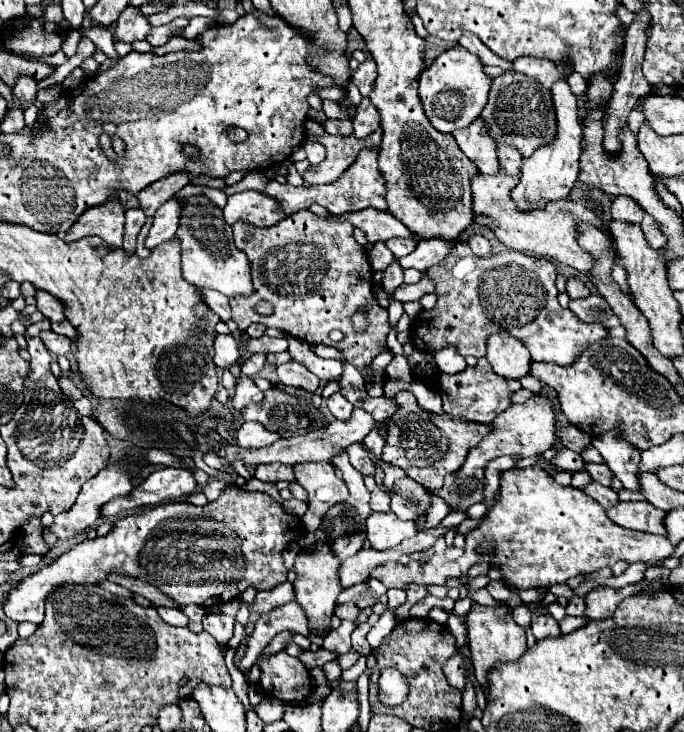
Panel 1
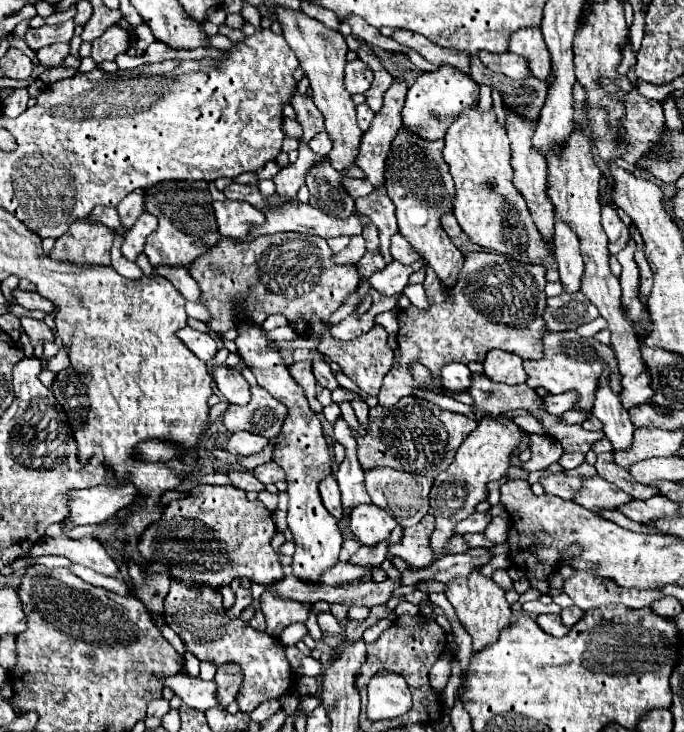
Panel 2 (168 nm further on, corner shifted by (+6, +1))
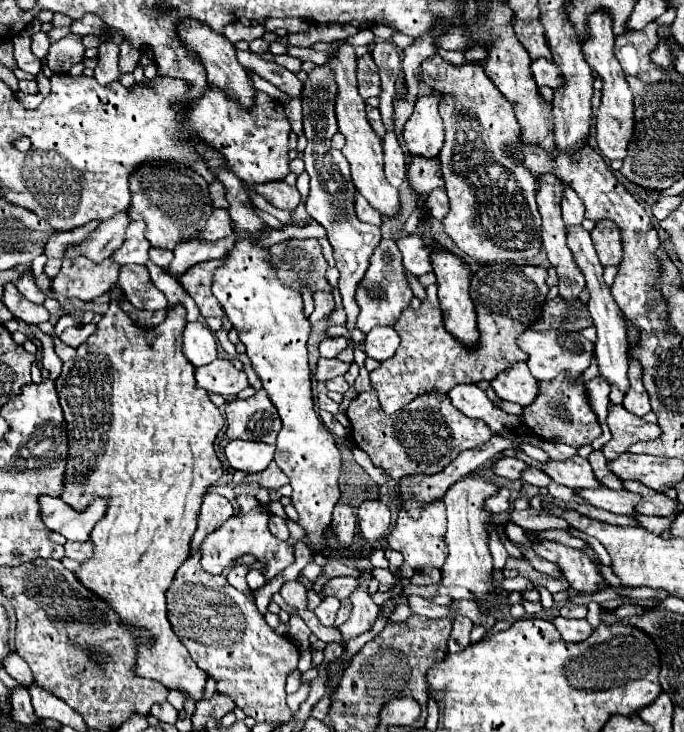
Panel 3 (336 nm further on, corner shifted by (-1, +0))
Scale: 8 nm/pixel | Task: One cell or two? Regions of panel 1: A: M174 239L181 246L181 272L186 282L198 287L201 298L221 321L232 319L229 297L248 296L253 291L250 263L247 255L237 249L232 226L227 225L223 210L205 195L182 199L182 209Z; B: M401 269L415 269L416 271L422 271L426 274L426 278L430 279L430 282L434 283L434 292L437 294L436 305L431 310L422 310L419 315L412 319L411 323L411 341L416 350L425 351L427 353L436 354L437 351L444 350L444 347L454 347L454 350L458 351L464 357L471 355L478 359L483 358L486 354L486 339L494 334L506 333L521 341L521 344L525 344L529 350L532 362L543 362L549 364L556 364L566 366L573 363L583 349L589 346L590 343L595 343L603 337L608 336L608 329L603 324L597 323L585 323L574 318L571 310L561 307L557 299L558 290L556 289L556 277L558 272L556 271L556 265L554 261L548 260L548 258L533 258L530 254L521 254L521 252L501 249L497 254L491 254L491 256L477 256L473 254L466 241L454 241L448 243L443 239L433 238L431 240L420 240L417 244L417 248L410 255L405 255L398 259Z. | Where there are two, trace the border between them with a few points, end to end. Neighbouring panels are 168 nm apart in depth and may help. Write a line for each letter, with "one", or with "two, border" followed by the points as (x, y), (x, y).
A: two, border (198, 288), (218, 290), (228, 298)
B: two, border (456, 241), (442, 259), (424, 272)

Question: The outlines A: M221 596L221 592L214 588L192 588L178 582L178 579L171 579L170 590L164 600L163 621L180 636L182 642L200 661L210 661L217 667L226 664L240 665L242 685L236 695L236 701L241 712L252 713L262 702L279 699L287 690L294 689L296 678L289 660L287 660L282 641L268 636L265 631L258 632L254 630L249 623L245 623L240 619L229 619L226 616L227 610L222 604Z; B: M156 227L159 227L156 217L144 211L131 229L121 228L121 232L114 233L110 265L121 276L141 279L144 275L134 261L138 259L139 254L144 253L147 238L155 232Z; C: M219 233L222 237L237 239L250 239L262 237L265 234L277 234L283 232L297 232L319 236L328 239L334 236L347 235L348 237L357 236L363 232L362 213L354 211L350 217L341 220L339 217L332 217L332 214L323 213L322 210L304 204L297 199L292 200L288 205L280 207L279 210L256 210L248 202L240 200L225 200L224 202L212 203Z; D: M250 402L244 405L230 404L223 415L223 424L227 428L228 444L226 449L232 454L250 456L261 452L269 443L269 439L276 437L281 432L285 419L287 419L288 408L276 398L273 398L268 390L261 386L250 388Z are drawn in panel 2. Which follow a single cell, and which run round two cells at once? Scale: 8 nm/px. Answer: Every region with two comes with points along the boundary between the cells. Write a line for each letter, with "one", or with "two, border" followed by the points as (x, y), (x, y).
A: one
B: two, border (128, 229), (125, 232), (120, 251), (124, 257), (133, 261)
C: two, border (264, 211), (265, 221), (260, 225), (254, 225), (247, 237)
D: two, border (228, 434), (238, 429), (244, 429), (247, 432), (256, 433), (268, 439)

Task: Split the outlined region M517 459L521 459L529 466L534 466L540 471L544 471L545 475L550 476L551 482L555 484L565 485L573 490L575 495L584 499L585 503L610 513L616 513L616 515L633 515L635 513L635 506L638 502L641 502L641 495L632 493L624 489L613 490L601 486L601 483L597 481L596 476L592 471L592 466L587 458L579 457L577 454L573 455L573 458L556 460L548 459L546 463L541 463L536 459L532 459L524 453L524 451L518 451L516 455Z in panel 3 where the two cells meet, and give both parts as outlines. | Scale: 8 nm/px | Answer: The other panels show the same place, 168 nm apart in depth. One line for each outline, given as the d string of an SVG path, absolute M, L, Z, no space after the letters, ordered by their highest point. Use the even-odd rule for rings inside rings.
M521 450L518 451L516 458L521 459L529 466L534 466L540 471L544 471L545 475L550 476L552 483L565 485L572 490L597 489L597 487L601 487L601 483L597 481L592 471L590 462L587 461L587 458L579 457L577 454L573 455L573 458L563 460L548 459L546 463L541 463Z
M606 487L597 489L573 490L585 503L616 515L633 515L635 506L641 502L641 495L624 489L613 490Z

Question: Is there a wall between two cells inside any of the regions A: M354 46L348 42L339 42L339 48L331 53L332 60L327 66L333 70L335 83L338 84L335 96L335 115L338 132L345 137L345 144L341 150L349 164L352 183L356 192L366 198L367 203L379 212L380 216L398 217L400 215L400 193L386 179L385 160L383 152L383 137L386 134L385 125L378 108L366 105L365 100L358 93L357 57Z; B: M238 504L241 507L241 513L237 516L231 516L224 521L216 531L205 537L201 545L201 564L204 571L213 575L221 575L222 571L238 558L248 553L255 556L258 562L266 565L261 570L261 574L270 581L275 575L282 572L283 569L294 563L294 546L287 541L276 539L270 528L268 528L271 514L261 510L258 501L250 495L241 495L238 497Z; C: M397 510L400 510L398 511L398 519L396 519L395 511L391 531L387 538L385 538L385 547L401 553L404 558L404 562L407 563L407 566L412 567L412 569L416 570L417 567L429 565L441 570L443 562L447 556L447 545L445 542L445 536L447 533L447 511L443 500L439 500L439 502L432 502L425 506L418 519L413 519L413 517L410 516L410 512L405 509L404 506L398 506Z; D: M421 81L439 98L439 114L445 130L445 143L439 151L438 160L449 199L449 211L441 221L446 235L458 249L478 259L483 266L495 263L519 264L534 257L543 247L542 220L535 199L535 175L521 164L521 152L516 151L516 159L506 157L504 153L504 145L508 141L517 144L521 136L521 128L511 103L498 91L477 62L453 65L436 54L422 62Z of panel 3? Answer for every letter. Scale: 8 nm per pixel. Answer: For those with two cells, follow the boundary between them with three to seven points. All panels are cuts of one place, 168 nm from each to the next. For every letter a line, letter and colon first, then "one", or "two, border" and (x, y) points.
A: two, border (366, 105), (364, 110), (367, 121), (374, 132), (382, 138)
B: one
C: one
D: one

